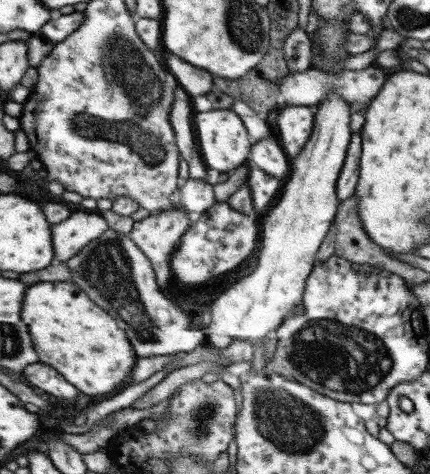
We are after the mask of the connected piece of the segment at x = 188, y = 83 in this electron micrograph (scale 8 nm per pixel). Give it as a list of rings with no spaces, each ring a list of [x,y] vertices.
[[[169,56],[165,60],[169,72],[175,76],[175,80],[179,82],[179,86],[189,94],[189,96],[201,96],[205,92],[211,91],[211,76],[205,70],[193,68],[188,62],[177,58],[177,56]]]

